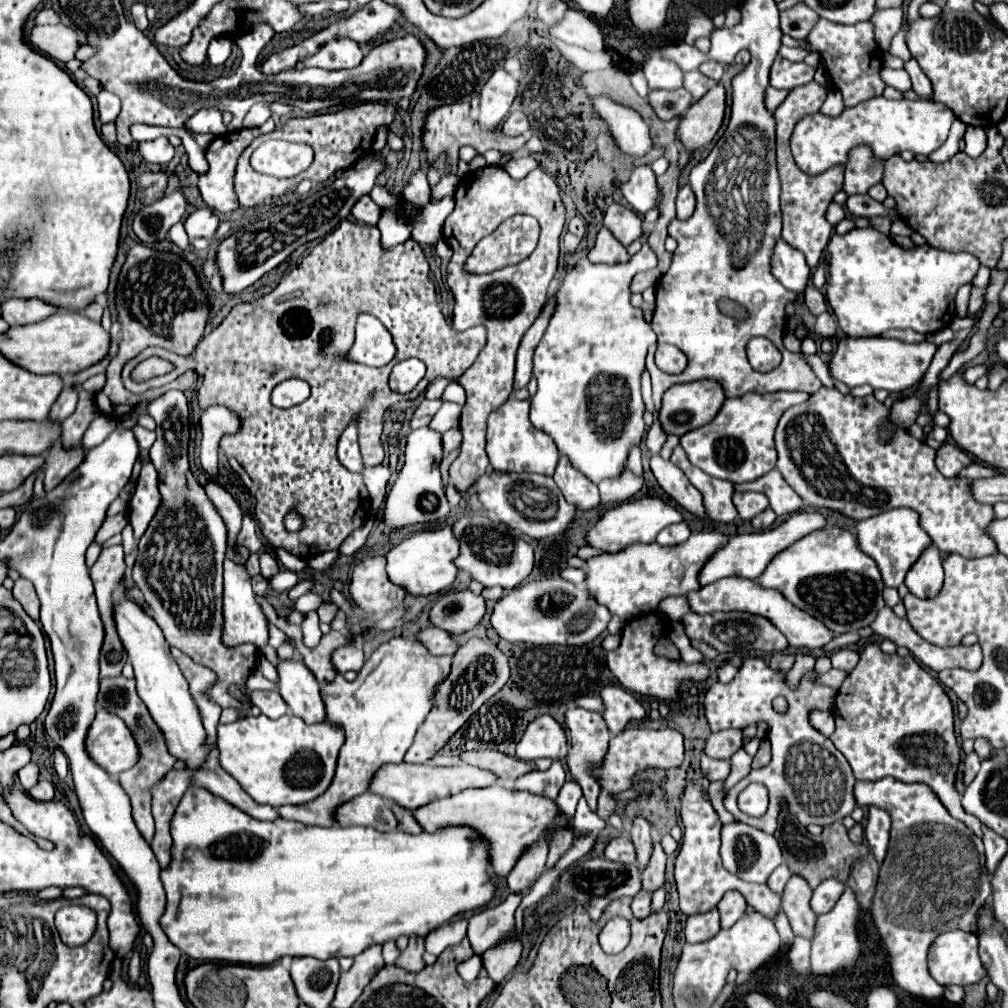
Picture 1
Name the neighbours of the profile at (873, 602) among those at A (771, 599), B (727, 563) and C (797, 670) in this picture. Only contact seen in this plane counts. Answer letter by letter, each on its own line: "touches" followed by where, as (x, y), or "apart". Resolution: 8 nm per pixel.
A: touches (794, 604)
B: touches (790, 545)
C: apart

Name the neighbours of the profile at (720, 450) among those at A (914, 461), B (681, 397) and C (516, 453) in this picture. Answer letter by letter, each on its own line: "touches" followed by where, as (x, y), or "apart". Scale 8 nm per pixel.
A: touches (773, 436)
B: touches (708, 423)
C: apart

